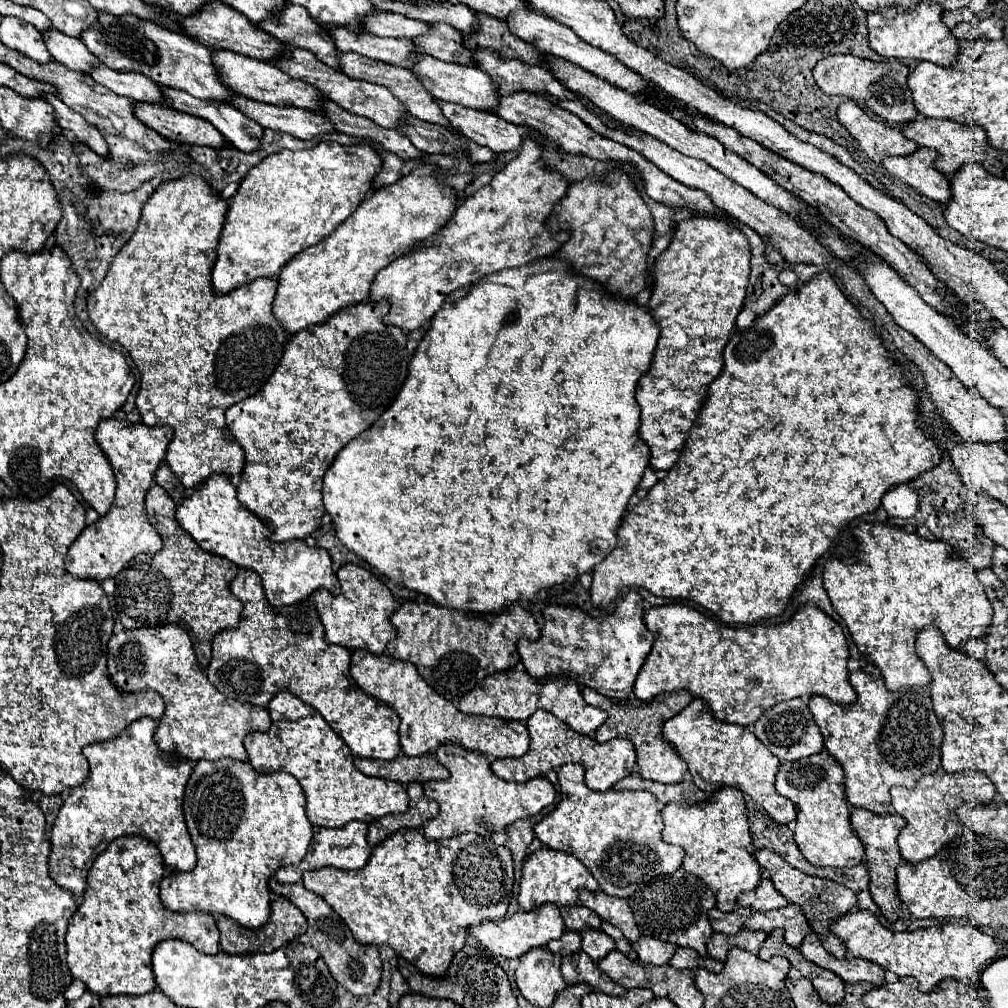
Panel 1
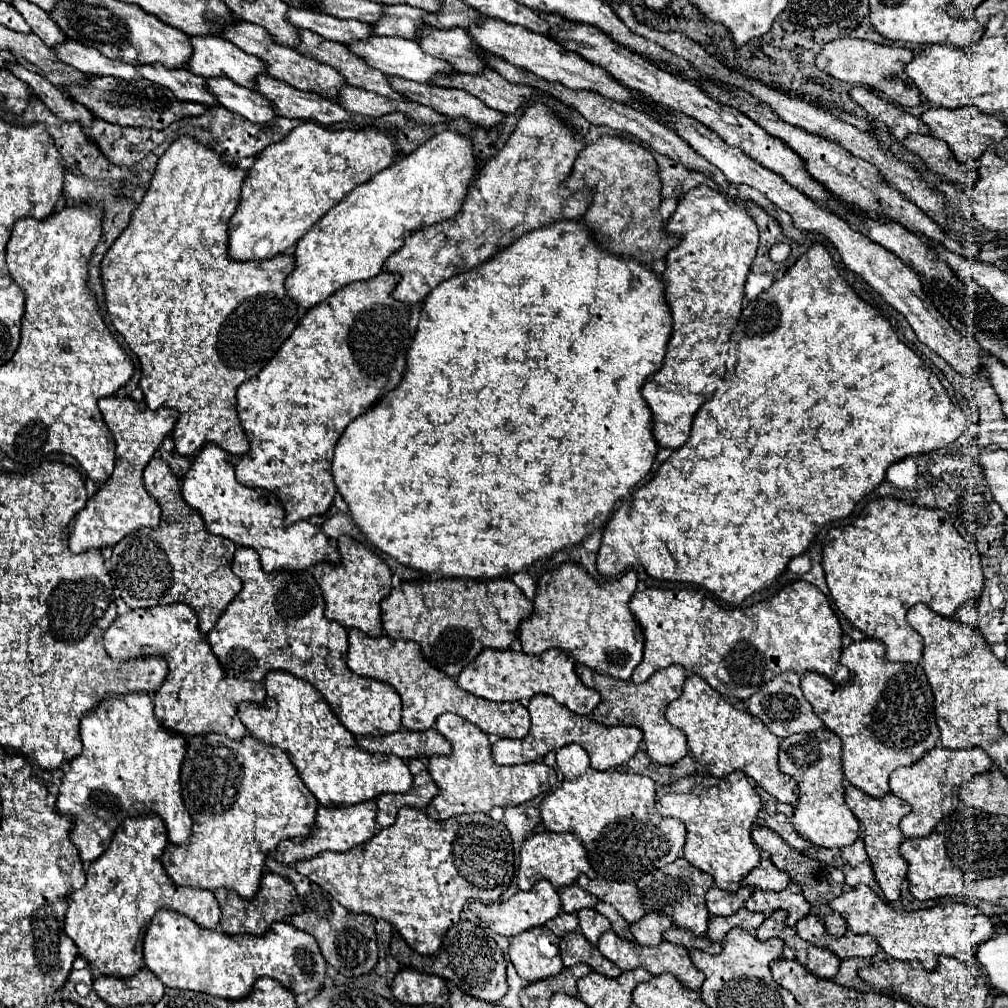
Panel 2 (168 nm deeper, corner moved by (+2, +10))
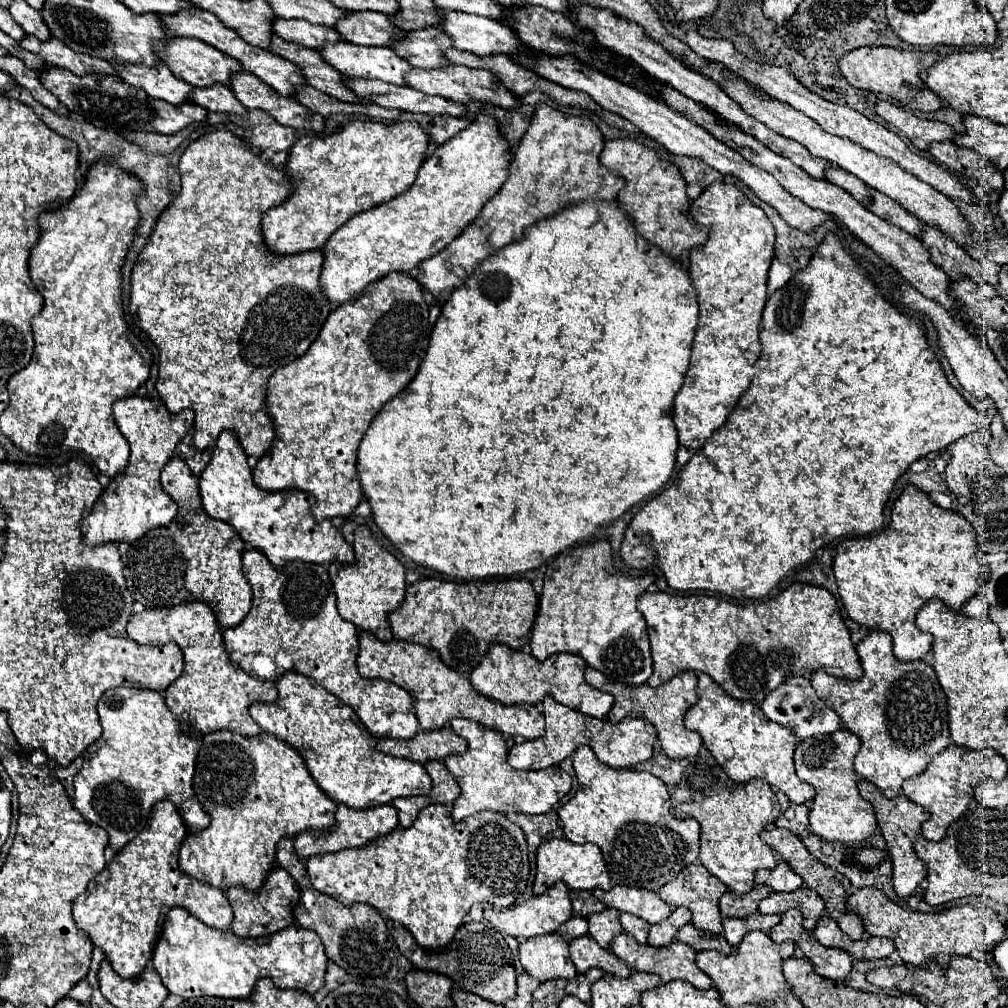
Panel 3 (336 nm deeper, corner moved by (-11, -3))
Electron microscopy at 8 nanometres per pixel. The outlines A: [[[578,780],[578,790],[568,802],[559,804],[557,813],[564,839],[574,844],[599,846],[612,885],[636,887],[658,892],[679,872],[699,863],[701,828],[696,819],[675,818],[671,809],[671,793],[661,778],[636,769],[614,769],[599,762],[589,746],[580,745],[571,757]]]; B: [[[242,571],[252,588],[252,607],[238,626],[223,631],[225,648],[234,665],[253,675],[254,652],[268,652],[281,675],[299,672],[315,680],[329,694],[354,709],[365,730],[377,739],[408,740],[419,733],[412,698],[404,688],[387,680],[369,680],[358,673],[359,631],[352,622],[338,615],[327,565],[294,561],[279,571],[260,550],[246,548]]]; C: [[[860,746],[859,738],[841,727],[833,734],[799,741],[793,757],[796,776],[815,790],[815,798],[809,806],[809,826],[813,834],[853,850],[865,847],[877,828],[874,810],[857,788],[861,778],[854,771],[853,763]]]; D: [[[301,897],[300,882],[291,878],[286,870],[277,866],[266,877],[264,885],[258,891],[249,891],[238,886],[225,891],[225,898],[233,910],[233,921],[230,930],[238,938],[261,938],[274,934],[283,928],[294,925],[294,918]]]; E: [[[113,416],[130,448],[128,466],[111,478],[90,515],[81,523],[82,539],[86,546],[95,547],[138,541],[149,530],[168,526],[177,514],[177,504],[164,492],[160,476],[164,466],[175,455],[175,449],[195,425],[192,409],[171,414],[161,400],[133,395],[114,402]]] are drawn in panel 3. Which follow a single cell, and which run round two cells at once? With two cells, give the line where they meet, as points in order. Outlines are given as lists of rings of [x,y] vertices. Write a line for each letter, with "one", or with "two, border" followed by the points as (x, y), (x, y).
A: one
B: one
C: one
D: one
E: one

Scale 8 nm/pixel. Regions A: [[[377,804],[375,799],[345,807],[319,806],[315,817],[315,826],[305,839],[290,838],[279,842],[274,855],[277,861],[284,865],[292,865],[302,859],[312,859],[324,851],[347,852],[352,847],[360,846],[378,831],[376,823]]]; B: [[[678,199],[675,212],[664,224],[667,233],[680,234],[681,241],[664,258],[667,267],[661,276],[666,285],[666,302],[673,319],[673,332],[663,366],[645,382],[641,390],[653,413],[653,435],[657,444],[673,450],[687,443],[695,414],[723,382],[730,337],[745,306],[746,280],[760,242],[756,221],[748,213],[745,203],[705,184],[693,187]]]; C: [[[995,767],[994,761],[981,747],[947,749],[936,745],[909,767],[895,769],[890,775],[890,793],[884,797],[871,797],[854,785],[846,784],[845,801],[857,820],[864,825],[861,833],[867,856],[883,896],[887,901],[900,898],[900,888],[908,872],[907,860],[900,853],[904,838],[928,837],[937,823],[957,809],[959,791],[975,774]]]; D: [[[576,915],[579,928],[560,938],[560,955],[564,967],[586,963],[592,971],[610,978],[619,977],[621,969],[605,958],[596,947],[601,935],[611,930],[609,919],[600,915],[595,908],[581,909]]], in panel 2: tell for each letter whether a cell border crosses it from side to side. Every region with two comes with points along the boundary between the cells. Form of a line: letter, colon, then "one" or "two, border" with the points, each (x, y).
A: one
B: one
C: two, border (890, 793), (893, 792), (902, 798), (911, 808), (899, 821), (900, 831), (904, 837)
D: two, border (579, 927), (579, 930), (588, 941), (596, 945)

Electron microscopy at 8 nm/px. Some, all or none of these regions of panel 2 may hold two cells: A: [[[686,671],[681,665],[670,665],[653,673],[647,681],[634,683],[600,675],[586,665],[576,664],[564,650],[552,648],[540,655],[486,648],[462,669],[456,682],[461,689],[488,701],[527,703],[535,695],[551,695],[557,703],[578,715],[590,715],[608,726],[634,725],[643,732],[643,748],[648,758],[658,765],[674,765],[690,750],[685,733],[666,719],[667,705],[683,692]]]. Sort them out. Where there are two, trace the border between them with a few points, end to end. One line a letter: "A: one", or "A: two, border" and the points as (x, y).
A: two, border (576, 664), (574, 670), (578, 678), (600, 695), (600, 701), (590, 714)

